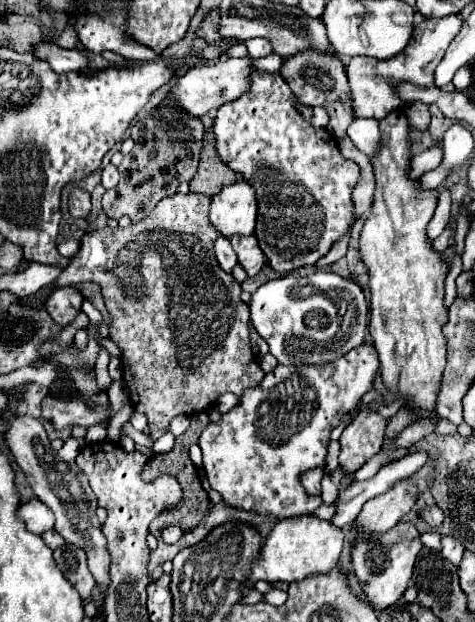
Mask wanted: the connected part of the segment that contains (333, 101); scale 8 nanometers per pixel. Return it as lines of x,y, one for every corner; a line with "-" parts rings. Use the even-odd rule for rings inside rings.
307,50
307,54
295,54
295,58
289,58
281,66
281,76
291,86
293,94
309,106
323,106
329,112
329,126
327,130
339,140
345,136
345,130
355,120
353,108
351,108
351,90
347,84
345,64
341,58
331,58
329,54
315,54
315,50

